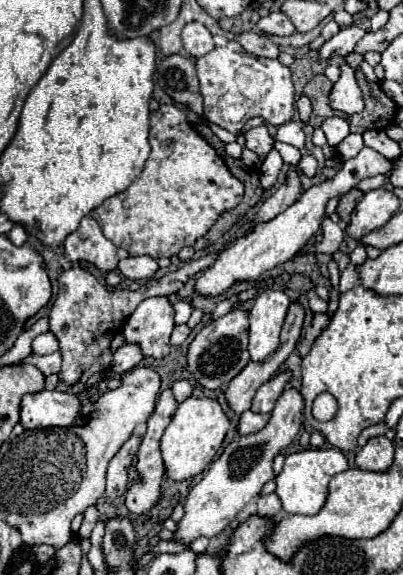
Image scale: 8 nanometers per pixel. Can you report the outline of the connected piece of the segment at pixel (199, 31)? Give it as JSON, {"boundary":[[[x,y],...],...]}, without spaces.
{"boundary":[[[189,22],[183,28],[181,36],[183,36],[185,52],[189,56],[193,56],[193,58],[199,58],[199,56],[203,56],[203,54],[207,54],[207,52],[211,52],[215,48],[209,30],[199,22]]]}

